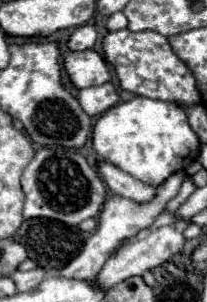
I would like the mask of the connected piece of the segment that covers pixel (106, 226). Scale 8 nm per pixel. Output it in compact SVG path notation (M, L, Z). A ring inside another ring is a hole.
M178 171L178 173L172 173L162 185L156 187L156 195L152 201L148 203L136 203L132 199L126 199L126 197L120 197L120 195L110 195L100 211L100 217L98 217L98 227L96 231L90 235L90 239L86 241L84 249L80 251L80 257L76 257L76 261L72 261L72 265L66 265L64 269L60 269L58 275L62 277L96 277L100 273L100 269L104 267L104 263L116 255L116 251L122 247L122 243L130 237L134 237L140 229L152 225L156 221L156 217L166 209L166 203L176 197L182 181L184 181L184 171Z

